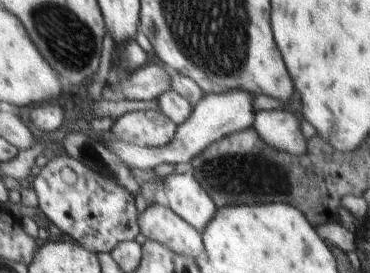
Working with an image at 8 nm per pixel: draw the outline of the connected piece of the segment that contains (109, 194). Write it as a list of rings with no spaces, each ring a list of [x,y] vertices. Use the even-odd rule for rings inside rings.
[[[71,155],[54,157],[42,167],[40,173],[31,180],[34,191],[38,196],[38,208],[52,223],[61,229],[66,235],[70,235],[74,241],[78,241],[84,249],[92,249],[93,253],[112,252],[112,249],[122,243],[134,239],[140,229],[134,197],[123,185],[118,185],[112,179],[108,179],[103,173],[94,170],[90,165],[80,162]]]

